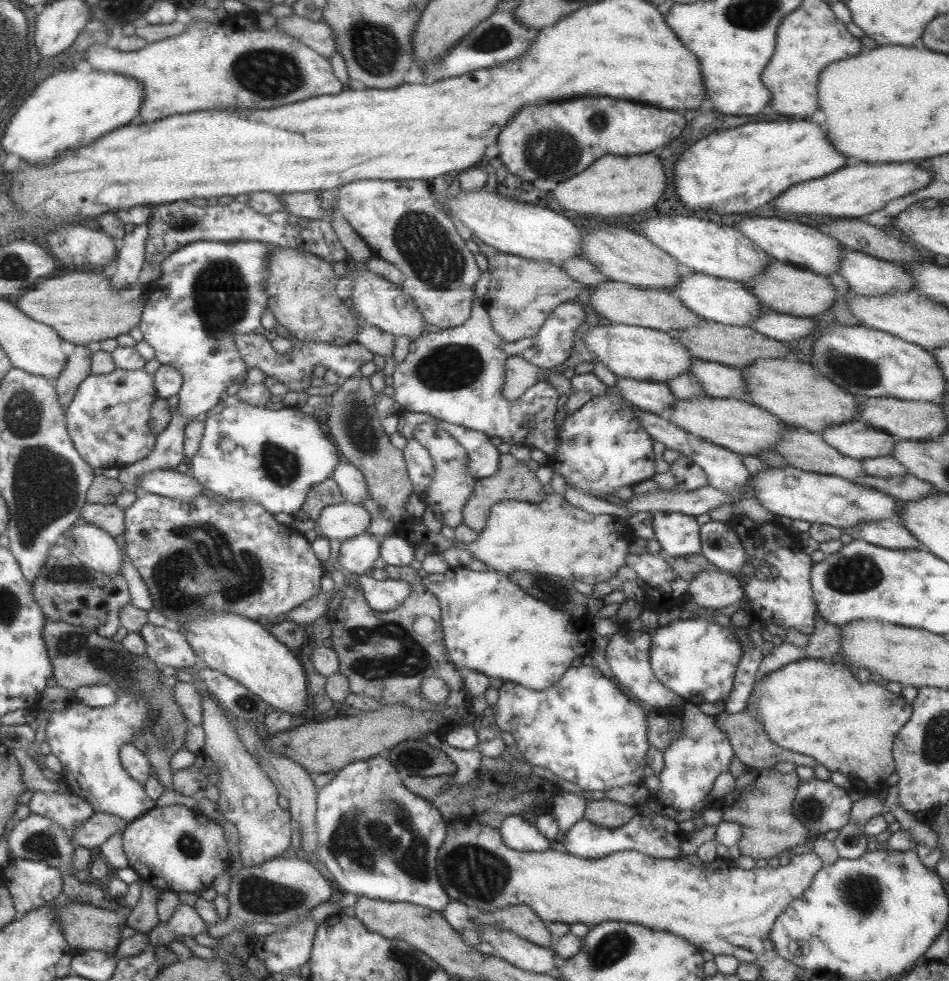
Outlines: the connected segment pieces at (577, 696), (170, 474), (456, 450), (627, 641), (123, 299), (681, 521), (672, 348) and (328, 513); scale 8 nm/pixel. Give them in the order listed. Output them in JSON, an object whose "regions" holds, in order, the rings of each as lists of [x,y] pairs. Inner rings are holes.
{"regions":[[[[596,666],[568,668],[566,673],[544,690],[532,690],[512,681],[504,681],[499,698],[492,706],[494,723],[500,730],[510,732],[525,760],[534,766],[544,766],[560,778],[570,780],[584,791],[601,790],[639,784],[646,768],[648,743],[648,715],[644,707],[630,701],[630,697],[607,678]]],[[[162,468],[140,477],[141,493],[152,493],[178,499],[181,502],[194,501],[194,497],[204,495],[204,486],[189,472]]],[[[424,422],[414,428],[413,440],[420,441],[424,448],[429,450],[434,460],[434,475],[430,488],[426,489],[426,496],[422,501],[432,508],[437,520],[443,526],[456,529],[463,524],[464,505],[472,496],[477,478],[468,473],[465,448],[446,430],[438,427],[436,422]]],[[[643,629],[626,634],[617,630],[612,637],[610,637],[607,648],[604,650],[607,659],[606,663],[609,665],[610,671],[617,681],[627,686],[632,694],[634,694],[638,700],[642,700],[646,706],[662,706],[668,708],[670,706],[683,705],[687,699],[664,686],[652,671],[650,663],[651,640],[652,634],[646,633],[646,630]]],[[[101,269],[89,272],[70,272],[58,278],[43,280],[42,286],[36,286],[26,292],[17,301],[17,307],[26,316],[47,324],[64,341],[76,345],[88,345],[90,342],[100,342],[106,339],[116,339],[120,335],[128,334],[138,327],[141,312],[149,301],[147,285],[136,281],[128,287],[114,291],[110,277]]],[[[650,512],[653,527],[663,553],[669,557],[688,557],[702,553],[701,526],[695,516],[682,512]]],[[[610,324],[587,329],[584,342],[597,362],[606,364],[618,377],[666,383],[670,378],[690,374],[692,359],[690,350],[674,335],[642,326]]],[[[347,503],[325,506],[316,520],[319,536],[344,542],[367,533],[370,513],[360,504]]]]}

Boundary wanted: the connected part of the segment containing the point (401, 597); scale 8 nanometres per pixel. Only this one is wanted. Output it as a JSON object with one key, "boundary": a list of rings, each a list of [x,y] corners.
{"boundary":[[[369,574],[358,576],[367,604],[376,611],[392,611],[410,595],[410,584],[396,580],[375,580]]]}

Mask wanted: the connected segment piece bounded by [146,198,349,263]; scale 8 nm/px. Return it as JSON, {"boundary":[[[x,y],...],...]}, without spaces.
{"boundary":[[[243,198],[235,199],[226,205],[203,207],[190,204],[188,200],[178,200],[169,204],[152,205],[151,210],[146,248],[152,250],[152,262],[162,262],[186,242],[197,240],[218,242],[254,240],[268,245],[308,251],[331,263],[349,260],[346,249],[338,240],[330,220],[305,219],[292,215],[286,210],[278,210],[272,214],[260,214],[252,210]]]}

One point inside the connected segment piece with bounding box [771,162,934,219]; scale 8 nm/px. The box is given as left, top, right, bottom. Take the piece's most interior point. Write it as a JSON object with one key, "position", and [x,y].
{"position":[852,192]}

